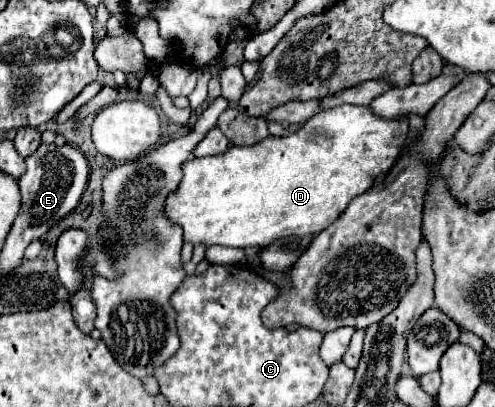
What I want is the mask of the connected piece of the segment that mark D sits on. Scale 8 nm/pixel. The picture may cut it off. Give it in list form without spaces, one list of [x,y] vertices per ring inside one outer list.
[[[340,105],[316,113],[306,125],[286,137],[268,137],[256,145],[240,147],[230,145],[226,153],[190,159],[184,163],[182,183],[176,193],[168,195],[166,215],[182,225],[184,241],[198,245],[224,245],[224,247],[250,247],[270,245],[280,237],[302,237],[326,229],[338,215],[350,205],[356,195],[366,193],[378,175],[386,175],[388,169],[400,157],[406,143],[410,123],[408,119],[384,119],[368,105]]]

